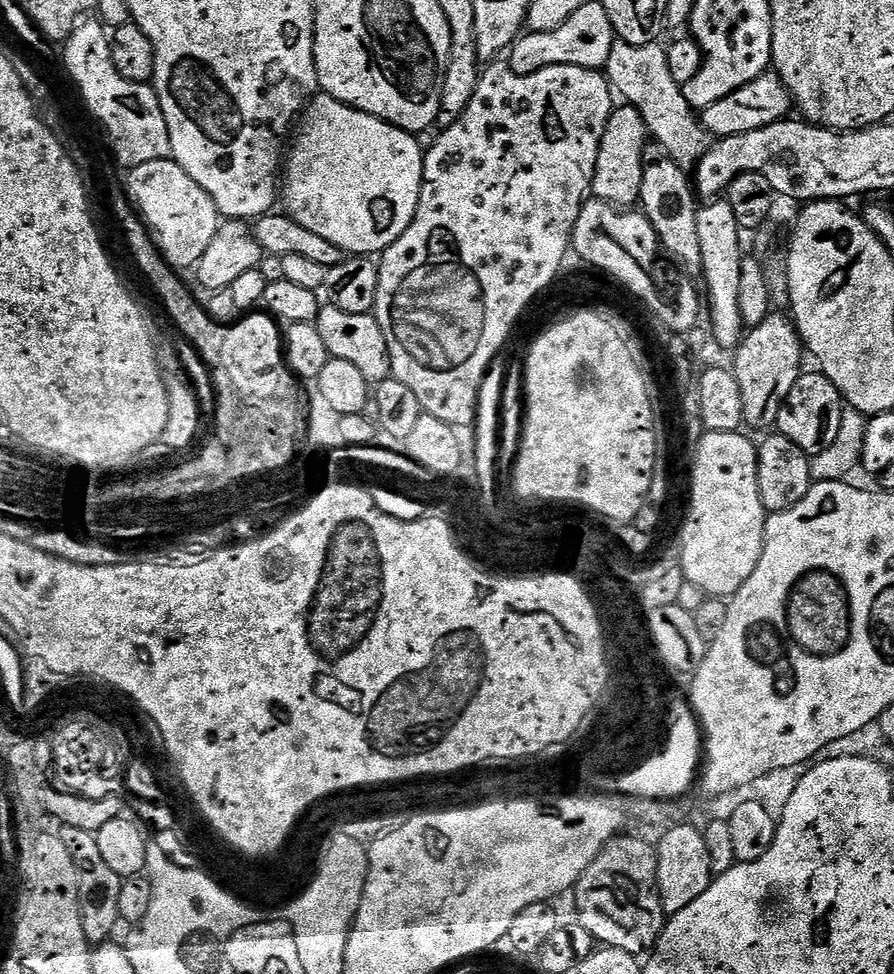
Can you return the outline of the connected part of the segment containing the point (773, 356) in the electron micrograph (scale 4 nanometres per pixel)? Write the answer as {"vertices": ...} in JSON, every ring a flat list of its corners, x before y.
{"vertices":[[769,314,760,325,745,335,734,352,734,371,738,386,742,386,744,423,749,429,760,428,763,424,775,425,782,402,786,402,786,394,794,390,794,382,798,382,802,371,800,363,806,357,806,349,799,329,787,315,784,316]]}

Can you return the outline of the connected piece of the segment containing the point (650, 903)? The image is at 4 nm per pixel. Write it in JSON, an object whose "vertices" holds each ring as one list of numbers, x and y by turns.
{"vertices":[[636,834,628,835,617,835,592,859,576,883,574,895,578,923,590,930,597,945,626,950,640,958,656,947,666,913,656,885,655,847,640,841]]}

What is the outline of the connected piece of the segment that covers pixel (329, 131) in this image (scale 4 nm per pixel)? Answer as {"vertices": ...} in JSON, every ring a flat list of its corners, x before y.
{"vertices":[[327,94,311,97,299,124,300,133,296,141,295,136,291,141,282,172,282,204,288,207,285,208,287,215,292,216,294,222,306,226,306,230,314,230,314,234,326,238,326,242,334,242,334,246,346,254,383,253,404,233,406,226,410,226,418,210,426,155,425,149,420,149,416,141,419,139,405,128,359,112]]}

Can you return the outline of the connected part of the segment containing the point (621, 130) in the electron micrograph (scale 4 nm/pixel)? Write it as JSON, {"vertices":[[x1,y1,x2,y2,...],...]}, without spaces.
{"vertices":[[631,106,613,107,602,134,598,150,598,166,592,179,591,195,608,204,617,205,625,210,631,209,639,201,642,190,642,174,646,163,644,147,650,144,648,128,644,125,642,114]]}

